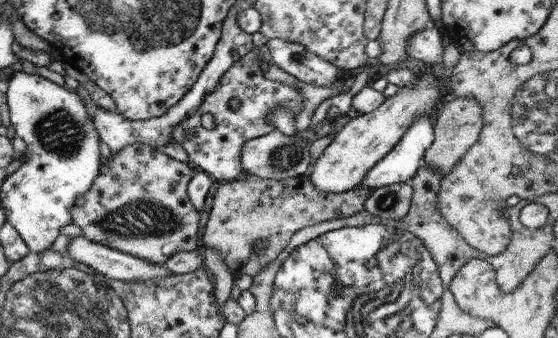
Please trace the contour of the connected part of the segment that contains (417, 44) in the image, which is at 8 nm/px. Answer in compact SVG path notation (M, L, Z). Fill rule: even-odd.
M436 26L431 29L424 28L408 41L408 55L418 61L424 61L427 66L438 65L442 63L444 55L442 39L443 32Z

